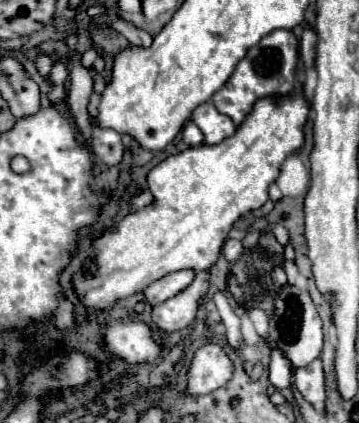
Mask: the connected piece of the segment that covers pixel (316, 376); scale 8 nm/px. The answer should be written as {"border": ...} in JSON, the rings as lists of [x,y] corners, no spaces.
{"border":[[[316,358],[306,368],[294,370],[294,386],[304,396],[306,402],[316,406],[318,402],[324,404],[326,390],[324,390],[324,372],[322,372],[322,360]]]}

